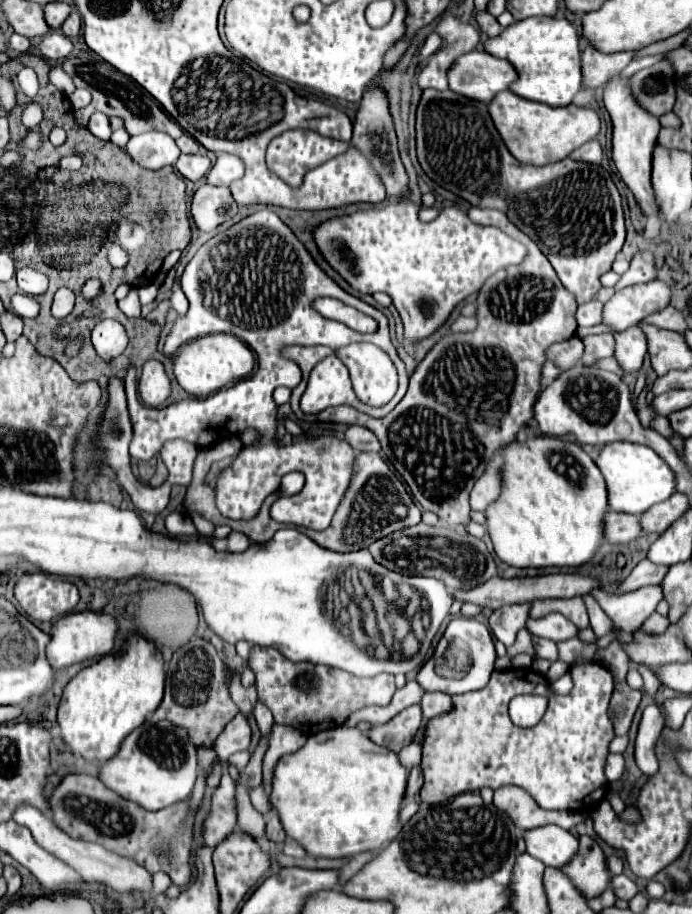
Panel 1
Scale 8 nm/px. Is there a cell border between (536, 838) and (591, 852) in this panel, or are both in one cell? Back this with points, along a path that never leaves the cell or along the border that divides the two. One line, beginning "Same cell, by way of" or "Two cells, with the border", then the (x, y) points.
Two cells, with the border (561, 869), (568, 866), (568, 864), (575, 858), (575, 855), (577, 855), (577, 853), (579, 852), (578, 839)

